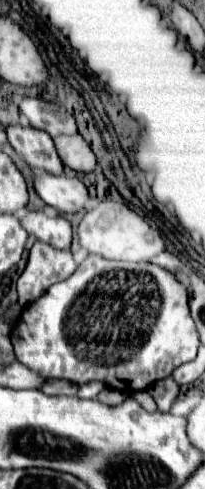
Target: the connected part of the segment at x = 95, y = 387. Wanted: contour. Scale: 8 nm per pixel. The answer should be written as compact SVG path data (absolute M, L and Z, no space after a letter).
M99 381L85 383L85 385L79 387L79 397L83 397L83 399L95 399L103 387L105 387L105 385L101 385Z

